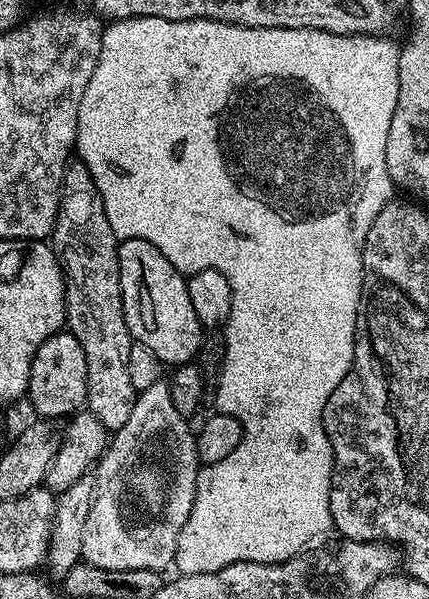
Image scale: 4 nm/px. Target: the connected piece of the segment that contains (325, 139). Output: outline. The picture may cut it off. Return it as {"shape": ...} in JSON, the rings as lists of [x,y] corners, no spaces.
{"shape":[[[137,17],[136,19],[116,19],[110,25],[104,26],[101,51],[97,57],[97,65],[93,69],[93,77],[89,77],[89,85],[85,85],[85,97],[81,97],[81,105],[77,113],[77,138],[75,151],[78,162],[85,164],[93,181],[97,185],[97,193],[101,193],[101,201],[105,205],[105,217],[109,217],[109,225],[113,225],[116,239],[140,239],[149,241],[149,245],[157,245],[161,253],[169,261],[169,265],[178,271],[190,273],[201,269],[217,269],[229,281],[229,289],[233,293],[233,309],[231,317],[226,324],[223,335],[223,368],[219,371],[219,388],[215,391],[215,403],[220,412],[232,415],[241,421],[243,426],[243,440],[225,461],[208,463],[202,468],[197,477],[197,489],[193,509],[189,513],[189,521],[179,534],[177,549],[175,550],[174,566],[179,575],[192,575],[193,573],[209,573],[220,571],[230,563],[253,561],[254,563],[283,563],[287,559],[300,554],[306,543],[311,543],[322,531],[331,531],[331,510],[329,509],[329,489],[331,488],[331,470],[335,464],[333,449],[329,437],[323,428],[323,410],[327,399],[341,385],[341,381],[349,373],[351,362],[355,356],[355,326],[359,316],[359,302],[363,292],[363,239],[369,233],[369,225],[377,221],[377,213],[386,203],[392,202],[397,188],[395,182],[389,177],[389,169],[385,165],[385,141],[389,137],[389,121],[393,119],[393,109],[397,109],[397,93],[399,92],[399,47],[391,44],[389,40],[378,35],[338,35],[335,32],[318,31],[317,29],[281,29],[280,27],[238,27],[232,23],[218,23],[212,19],[186,19],[185,21],[169,21],[161,17]]]}

